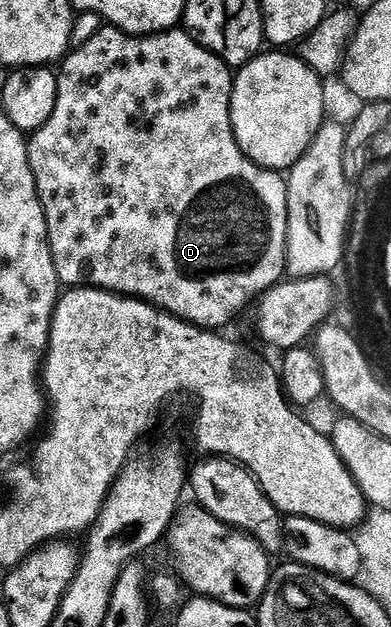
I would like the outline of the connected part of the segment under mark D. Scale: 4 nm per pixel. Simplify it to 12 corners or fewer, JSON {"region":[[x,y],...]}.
{"region":[[105,25],[27,139],[57,278],[225,329],[286,180],[181,29]]}

